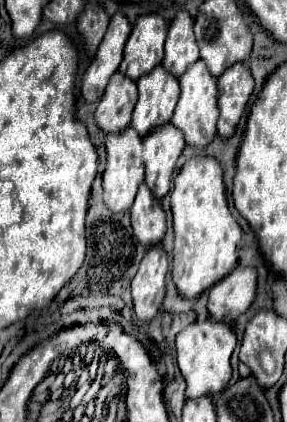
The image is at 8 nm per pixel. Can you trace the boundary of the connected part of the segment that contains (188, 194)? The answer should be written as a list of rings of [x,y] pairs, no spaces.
[[[193,156],[183,164],[173,182],[171,210],[175,230],[173,282],[181,296],[197,298],[237,266],[243,236],[239,222],[229,212],[223,170],[213,156]]]

